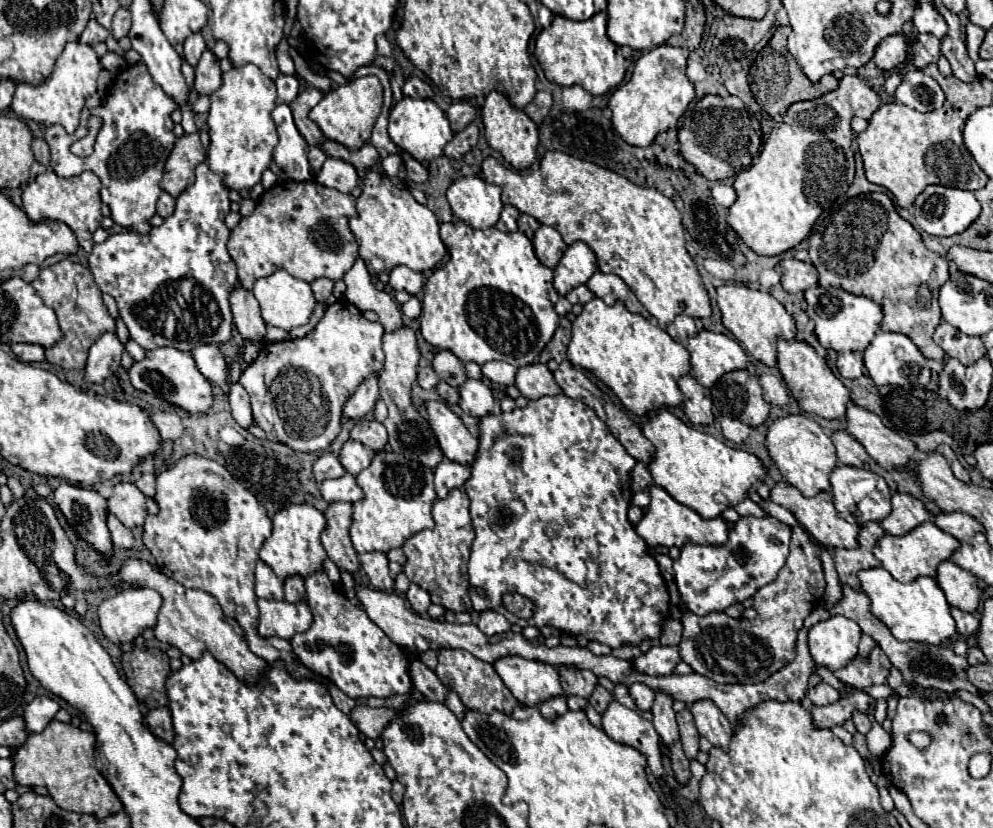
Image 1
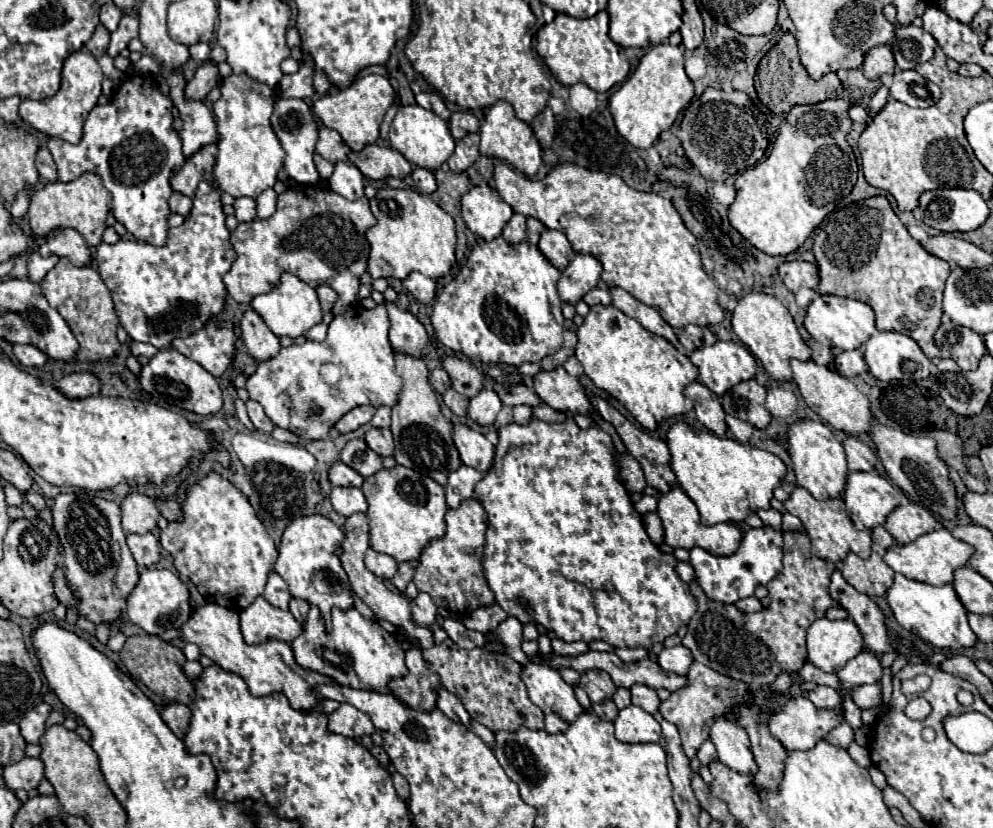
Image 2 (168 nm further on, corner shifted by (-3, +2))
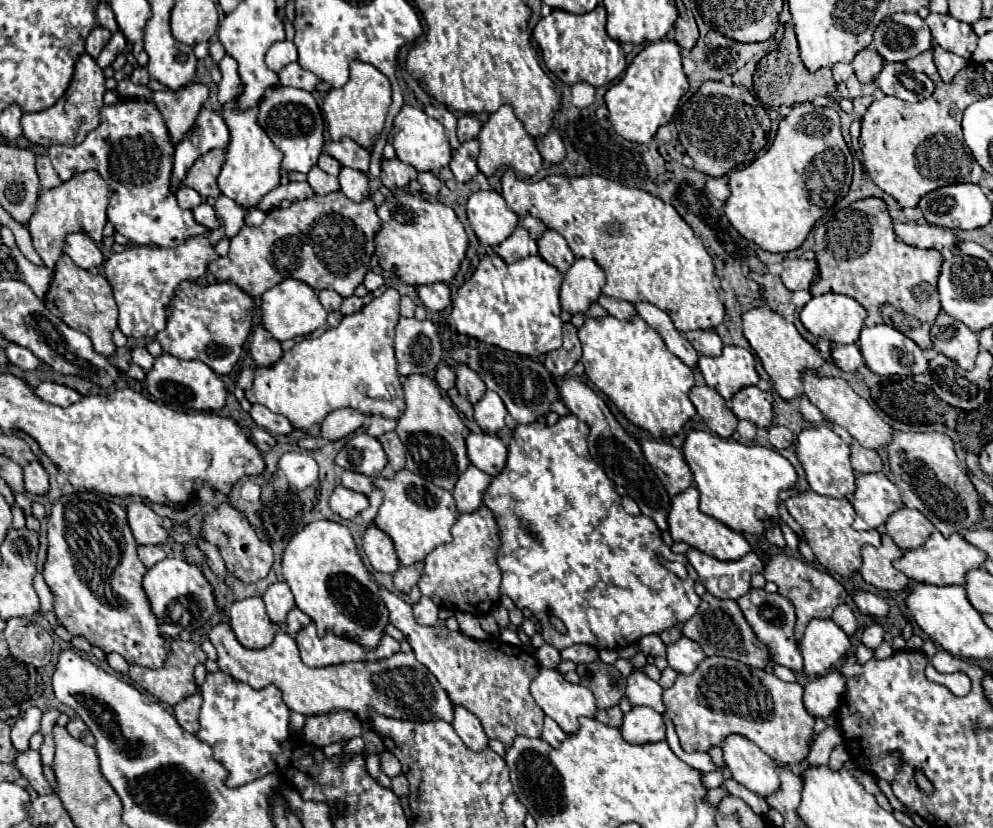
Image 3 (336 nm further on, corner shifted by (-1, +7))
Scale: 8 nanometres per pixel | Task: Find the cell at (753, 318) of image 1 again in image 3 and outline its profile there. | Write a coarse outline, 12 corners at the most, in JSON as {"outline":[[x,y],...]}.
{"outline":[[768,307],[742,315],[748,343],[786,401],[800,373],[824,365],[792,323]]}

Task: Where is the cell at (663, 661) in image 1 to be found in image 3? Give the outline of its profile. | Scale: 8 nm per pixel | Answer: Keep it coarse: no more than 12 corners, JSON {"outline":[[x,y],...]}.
{"outline":[[692,639],[668,645],[668,665],[692,673],[706,655]]}

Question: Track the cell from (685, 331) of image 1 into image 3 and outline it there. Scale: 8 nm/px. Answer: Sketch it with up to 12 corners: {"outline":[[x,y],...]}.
{"outline":[[690,331],[686,339],[700,355],[722,353],[716,331]]}

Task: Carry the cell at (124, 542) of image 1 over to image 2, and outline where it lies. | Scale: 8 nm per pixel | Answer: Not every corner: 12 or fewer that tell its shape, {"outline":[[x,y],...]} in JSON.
{"outline":[[126,534],[138,566],[160,560],[158,540],[148,534]]}

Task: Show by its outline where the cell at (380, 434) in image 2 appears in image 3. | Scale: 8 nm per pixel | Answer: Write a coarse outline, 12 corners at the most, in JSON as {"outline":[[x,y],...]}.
{"outline":[[384,433],[378,437],[394,471],[402,471],[404,445],[398,435]]}

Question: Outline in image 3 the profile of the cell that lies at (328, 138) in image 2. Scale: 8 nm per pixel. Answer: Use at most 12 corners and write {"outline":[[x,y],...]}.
{"outline":[[352,139],[328,141],[324,153],[368,173],[370,151]]}

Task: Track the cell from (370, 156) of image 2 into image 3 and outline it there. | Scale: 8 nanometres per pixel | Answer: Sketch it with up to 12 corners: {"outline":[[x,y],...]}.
{"outline":[[398,159],[382,161],[382,183],[402,189],[418,171]]}

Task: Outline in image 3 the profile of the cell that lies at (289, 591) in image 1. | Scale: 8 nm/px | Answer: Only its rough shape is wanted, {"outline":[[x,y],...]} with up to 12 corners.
{"outline":[[298,607],[288,613],[286,633],[296,637],[310,623],[306,613]]}

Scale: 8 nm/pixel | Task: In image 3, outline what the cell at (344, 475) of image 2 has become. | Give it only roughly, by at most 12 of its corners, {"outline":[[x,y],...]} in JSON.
{"outline":[[352,471],[342,473],[342,485],[370,495],[372,479]]}

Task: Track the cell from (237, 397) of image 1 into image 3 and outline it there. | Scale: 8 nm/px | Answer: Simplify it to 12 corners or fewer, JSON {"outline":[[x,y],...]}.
{"outline":[[252,405],[250,415],[258,427],[276,435],[294,429],[286,417],[264,405]]}

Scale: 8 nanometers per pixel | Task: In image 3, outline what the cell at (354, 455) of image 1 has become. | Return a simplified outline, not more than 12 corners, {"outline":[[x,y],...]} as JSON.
{"outline":[[376,437],[348,439],[334,463],[378,477],[388,457]]}

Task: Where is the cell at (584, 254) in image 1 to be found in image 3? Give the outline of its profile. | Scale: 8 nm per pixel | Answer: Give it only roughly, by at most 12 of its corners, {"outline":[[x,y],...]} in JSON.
{"outline":[[576,259],[564,273],[560,303],[586,313],[602,295],[604,271]]}

